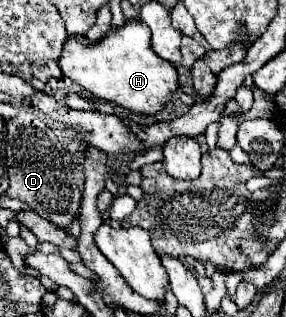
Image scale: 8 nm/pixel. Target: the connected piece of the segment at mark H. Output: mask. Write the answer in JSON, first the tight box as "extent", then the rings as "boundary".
{"extent":[57,20,179,114],"boundary":[[[125,20],[123,26],[111,28],[97,42],[89,42],[87,36],[69,36],[57,64],[67,78],[93,96],[115,102],[137,114],[159,112],[179,86],[175,66],[153,52],[149,28],[139,20]]]}

